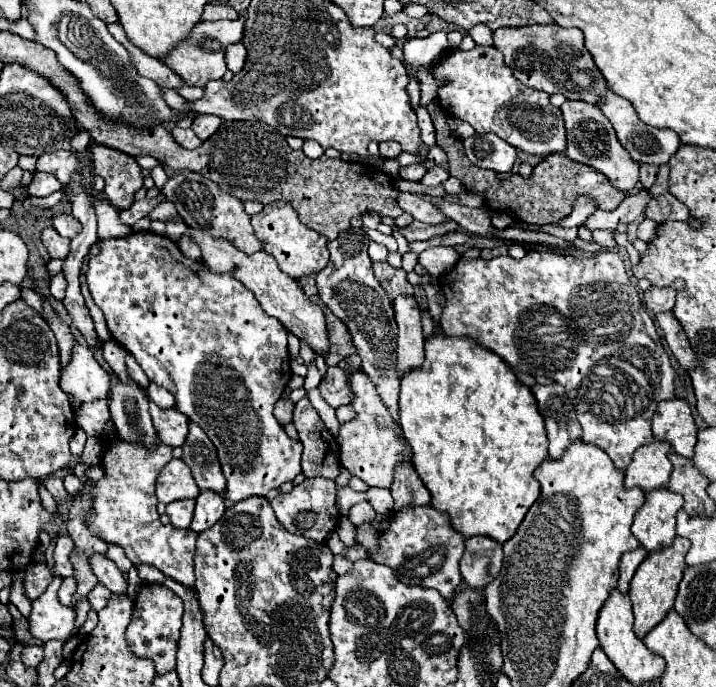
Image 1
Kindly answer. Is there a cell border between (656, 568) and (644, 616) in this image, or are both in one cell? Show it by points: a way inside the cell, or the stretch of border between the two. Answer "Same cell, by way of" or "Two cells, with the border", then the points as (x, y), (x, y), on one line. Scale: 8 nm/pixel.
Same cell, by way of (658, 597)

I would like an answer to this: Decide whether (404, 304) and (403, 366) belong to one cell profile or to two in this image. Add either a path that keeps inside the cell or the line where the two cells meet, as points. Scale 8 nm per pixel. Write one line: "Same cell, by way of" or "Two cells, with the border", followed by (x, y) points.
Same cell, by way of (403, 337)

